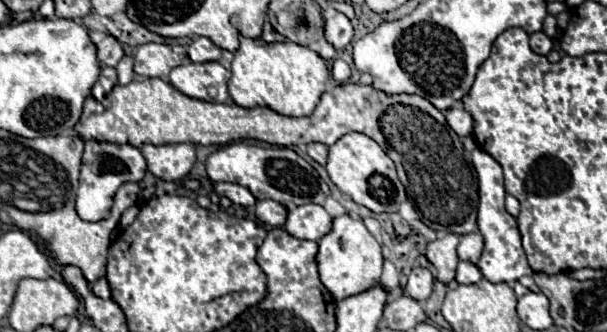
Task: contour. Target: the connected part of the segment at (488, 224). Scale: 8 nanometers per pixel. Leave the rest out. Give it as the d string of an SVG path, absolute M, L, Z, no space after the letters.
M481 148L473 150L473 166L479 180L479 230L485 238L485 250L479 260L479 270L489 282L507 282L513 284L521 276L533 274L533 270L527 264L523 246L521 246L521 234L517 230L517 220L505 212L505 188L503 188L503 170L501 166Z

